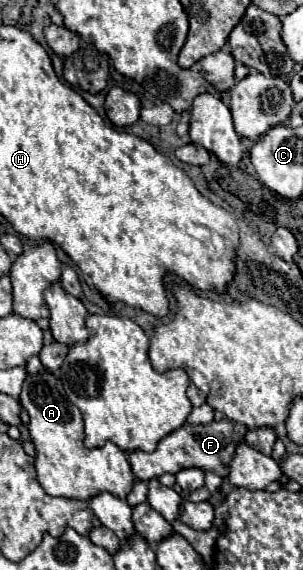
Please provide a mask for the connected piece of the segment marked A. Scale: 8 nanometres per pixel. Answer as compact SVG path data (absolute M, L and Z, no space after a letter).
M47 369L37 375L27 373L21 395L21 407L29 413L29 435L35 445L37 481L53 497L89 499L101 491L109 491L119 499L131 491L135 477L125 451L107 441L103 447L87 449L83 445L83 417L81 411L67 399L63 383Z

